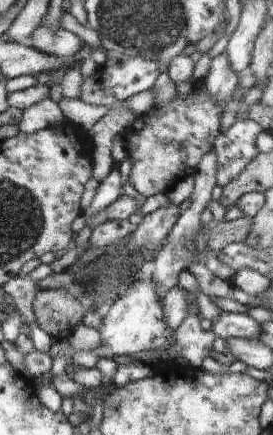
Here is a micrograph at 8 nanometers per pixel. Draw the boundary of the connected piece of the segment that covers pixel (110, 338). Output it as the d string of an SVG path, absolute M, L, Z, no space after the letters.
M150 275L141 276L127 285L108 313L102 317L102 325L98 328L101 344L92 351L76 350L69 359L69 364L74 364L84 369L94 369L101 359L114 359L118 356L136 356L140 351L158 351L166 349L174 341L174 331L164 323L164 311L160 295L156 293L154 281Z

